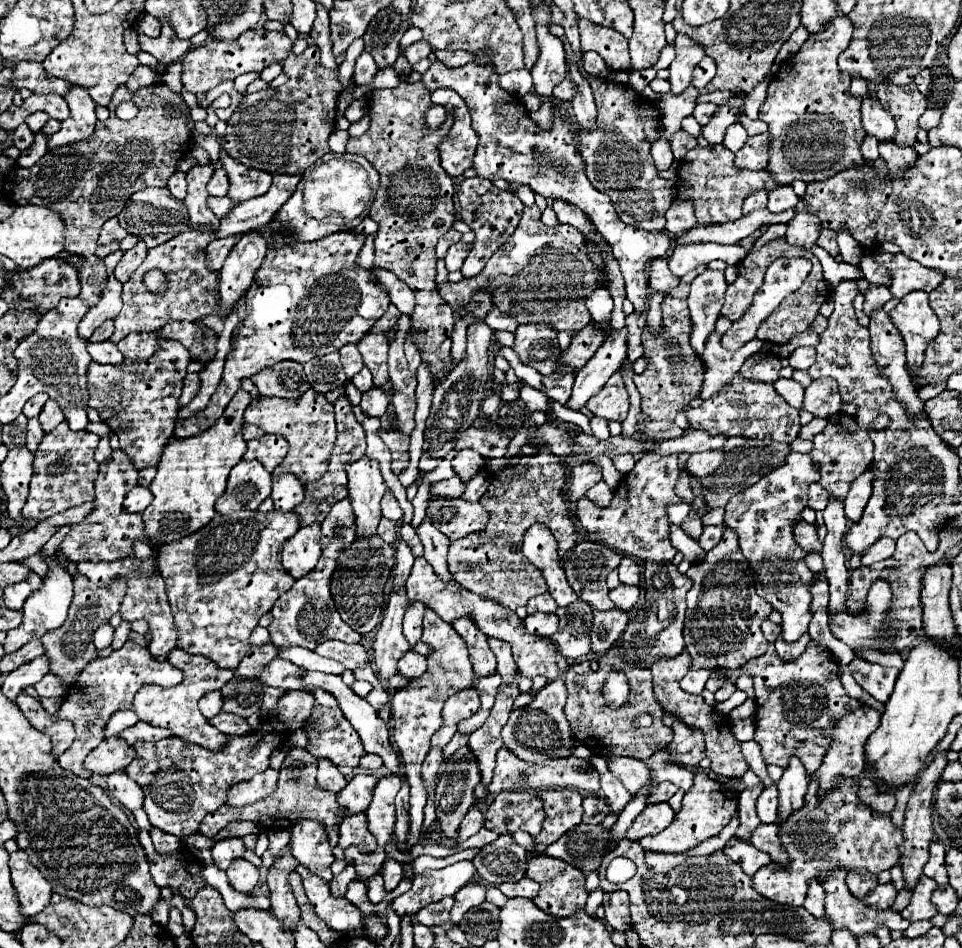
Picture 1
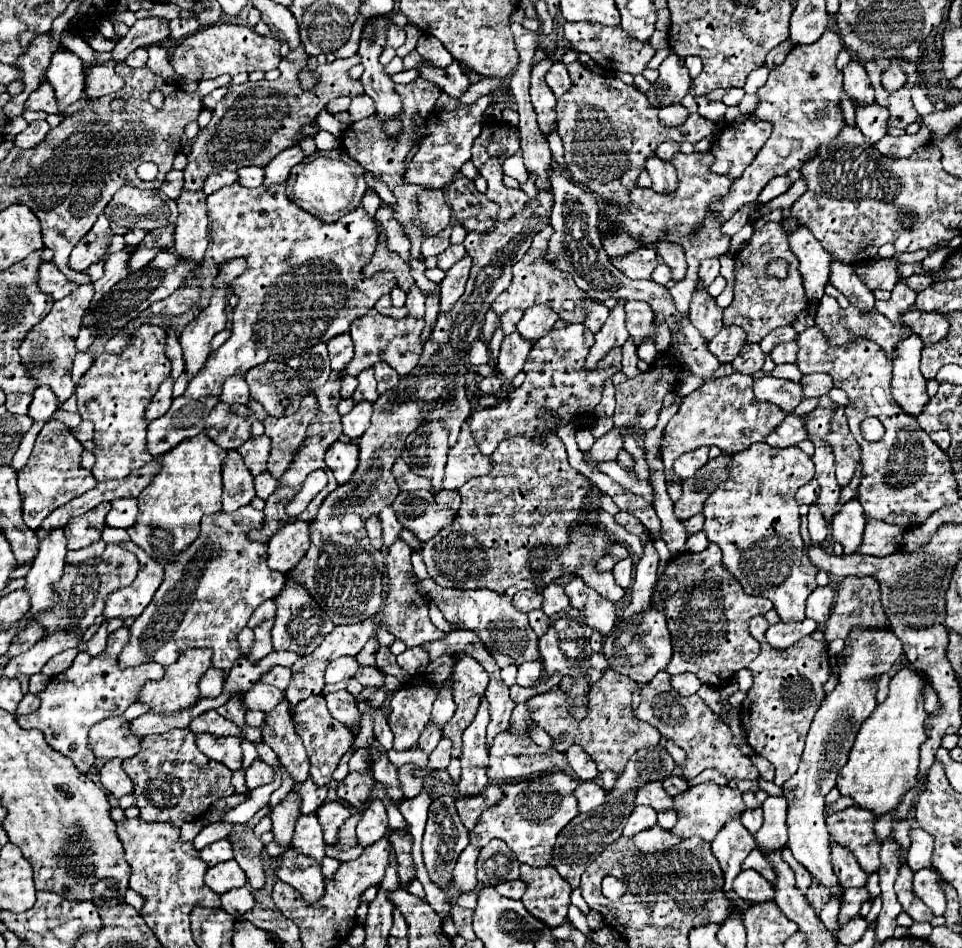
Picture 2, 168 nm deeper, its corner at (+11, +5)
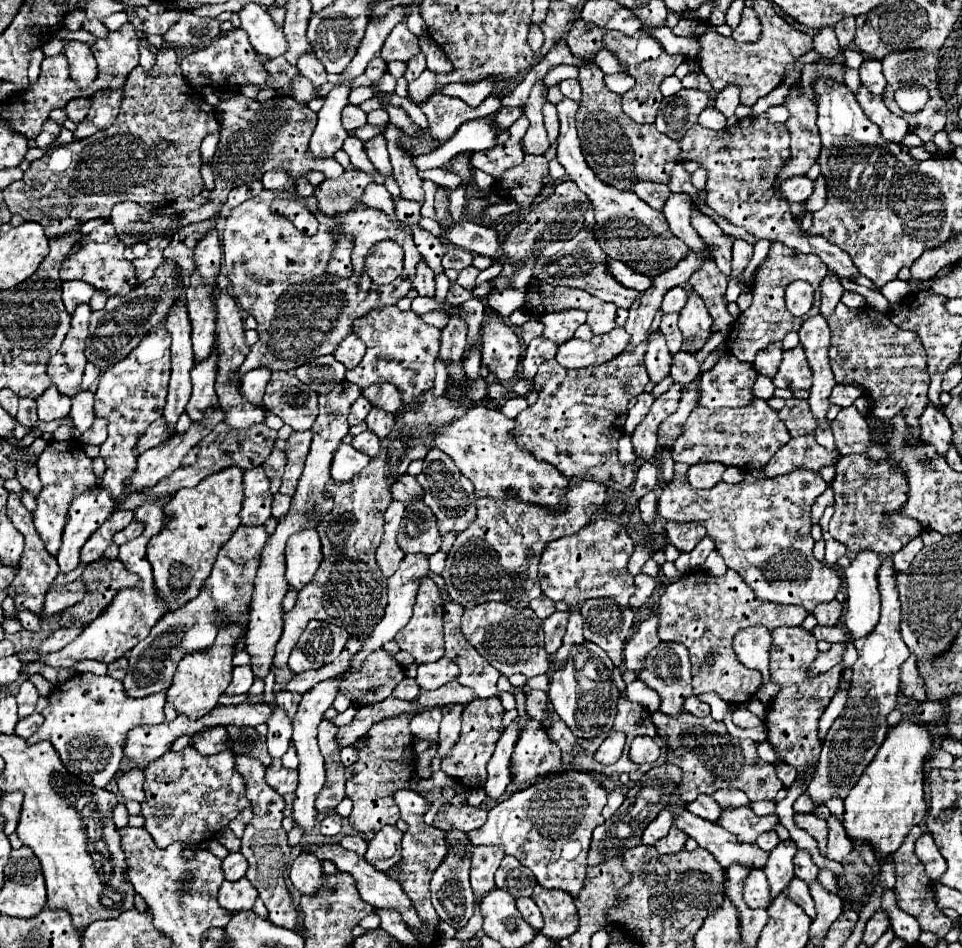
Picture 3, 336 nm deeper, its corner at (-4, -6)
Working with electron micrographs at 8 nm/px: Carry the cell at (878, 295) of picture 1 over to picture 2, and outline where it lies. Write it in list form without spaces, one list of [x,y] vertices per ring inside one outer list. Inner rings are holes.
[[[898,258],[888,260],[868,260],[854,266],[858,278],[870,288],[870,290],[892,290],[896,282],[900,280],[898,274]]]

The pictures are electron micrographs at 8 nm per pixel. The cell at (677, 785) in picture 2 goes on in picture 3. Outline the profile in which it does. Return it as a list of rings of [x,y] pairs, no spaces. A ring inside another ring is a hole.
[[[699,795],[695,801],[687,803],[687,809],[689,809],[693,815],[699,815],[699,817],[703,817],[703,819],[707,819],[707,821],[713,821],[713,823],[717,823],[719,813],[721,813],[719,803],[717,803],[711,795]]]

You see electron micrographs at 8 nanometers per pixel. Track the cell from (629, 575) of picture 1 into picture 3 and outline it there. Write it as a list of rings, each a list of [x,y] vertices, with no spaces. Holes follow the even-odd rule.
[[[643,573],[635,575],[635,593],[633,593],[629,605],[633,609],[637,609],[643,603],[647,603],[649,597],[651,597],[651,593],[653,593],[653,589],[655,589],[655,585],[657,585],[655,577],[649,577],[649,575],[643,575]]]

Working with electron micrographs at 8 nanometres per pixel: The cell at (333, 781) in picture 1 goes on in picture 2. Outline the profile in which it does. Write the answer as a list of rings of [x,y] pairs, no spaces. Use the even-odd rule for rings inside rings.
[[[308,778],[302,784],[298,784],[296,790],[302,796],[302,814],[314,814],[322,806],[322,802],[326,800],[326,792],[328,792],[326,786],[322,786],[322,788],[314,786],[312,778]]]

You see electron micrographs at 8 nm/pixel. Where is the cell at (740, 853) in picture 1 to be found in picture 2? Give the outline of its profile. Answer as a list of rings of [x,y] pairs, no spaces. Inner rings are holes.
[[[752,850],[752,854],[748,854],[748,858],[744,860],[742,868],[754,868],[758,874],[762,874],[768,882],[776,884],[776,874],[772,874],[772,868],[768,866],[768,860],[760,854],[760,850]]]

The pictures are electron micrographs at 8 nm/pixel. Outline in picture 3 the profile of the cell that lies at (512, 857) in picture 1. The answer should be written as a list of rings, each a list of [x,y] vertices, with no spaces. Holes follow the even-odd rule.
[[[505,855],[501,867],[495,873],[495,887],[511,893],[513,897],[531,895],[533,887],[537,885],[533,873],[523,867],[513,855]]]

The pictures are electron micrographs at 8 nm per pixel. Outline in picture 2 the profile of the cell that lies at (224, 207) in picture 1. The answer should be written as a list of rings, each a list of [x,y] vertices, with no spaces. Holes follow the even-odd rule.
[[[232,184],[208,196],[208,218],[212,238],[210,252],[214,264],[222,266],[224,262],[242,256],[246,258],[248,268],[240,278],[236,278],[236,282],[232,282],[232,292],[240,298],[234,310],[232,336],[216,352],[210,354],[202,370],[190,380],[186,392],[172,402],[170,410],[164,416],[156,418],[152,424],[148,424],[148,450],[152,458],[166,454],[182,440],[188,440],[204,430],[210,410],[220,402],[222,384],[228,376],[244,376],[250,368],[270,360],[286,362],[292,356],[308,350],[308,346],[328,342],[330,338],[348,332],[350,324],[356,318],[364,316],[380,296],[390,294],[396,286],[394,274],[376,272],[370,278],[362,274],[362,268],[370,262],[376,250],[376,242],[380,238],[374,218],[368,216],[362,206],[328,224],[308,214],[306,210],[300,210],[300,206],[292,204],[290,198],[286,198],[286,184],[258,188]]]

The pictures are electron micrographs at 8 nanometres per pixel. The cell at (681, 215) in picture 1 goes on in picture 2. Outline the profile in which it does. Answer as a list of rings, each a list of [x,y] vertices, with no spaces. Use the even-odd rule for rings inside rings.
[[[662,240],[662,242],[656,244],[656,250],[658,250],[662,262],[670,266],[670,270],[672,270],[672,280],[674,280],[674,282],[684,280],[684,276],[686,276],[686,268],[688,268],[686,258],[684,258],[684,248],[682,248],[680,244]]]

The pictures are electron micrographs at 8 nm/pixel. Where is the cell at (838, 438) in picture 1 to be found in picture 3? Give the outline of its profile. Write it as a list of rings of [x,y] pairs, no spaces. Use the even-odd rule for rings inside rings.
[[[853,405],[839,411],[839,415],[831,421],[831,429],[841,455],[865,453],[873,441],[867,419]]]

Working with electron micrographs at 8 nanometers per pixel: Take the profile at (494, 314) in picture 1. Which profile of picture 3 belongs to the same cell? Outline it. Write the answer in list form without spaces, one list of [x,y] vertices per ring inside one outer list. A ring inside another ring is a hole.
[[[529,319],[527,323],[523,323],[523,325],[521,325],[521,341],[527,345],[531,339],[539,337],[539,335],[541,335],[541,331],[543,331],[541,321],[537,321],[537,319]]]

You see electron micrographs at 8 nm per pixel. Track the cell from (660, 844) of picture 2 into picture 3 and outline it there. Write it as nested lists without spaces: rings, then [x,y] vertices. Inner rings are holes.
[[[671,827],[668,835],[655,843],[655,849],[663,855],[665,853],[679,853],[684,849],[685,841],[687,841],[687,835],[683,835],[683,831]]]

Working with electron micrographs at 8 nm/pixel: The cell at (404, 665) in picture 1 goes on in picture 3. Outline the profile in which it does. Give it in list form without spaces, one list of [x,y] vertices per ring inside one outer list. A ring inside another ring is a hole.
[[[441,657],[439,661],[433,663],[417,665],[417,685],[425,691],[439,689],[441,685],[453,681],[457,675],[459,675],[459,667],[447,657]]]

